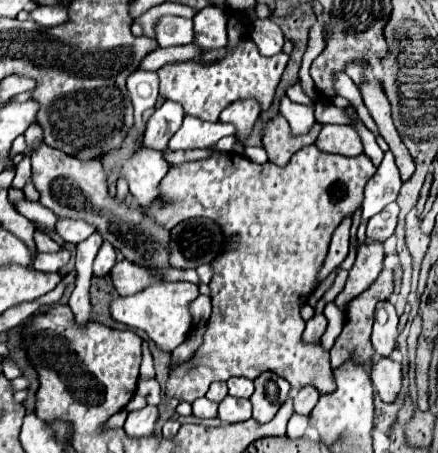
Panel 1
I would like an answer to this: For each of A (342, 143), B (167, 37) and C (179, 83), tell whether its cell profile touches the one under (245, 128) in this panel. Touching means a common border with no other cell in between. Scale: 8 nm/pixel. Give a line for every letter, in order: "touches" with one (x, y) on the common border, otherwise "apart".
A: apart
B: apart
C: touches (237, 101)

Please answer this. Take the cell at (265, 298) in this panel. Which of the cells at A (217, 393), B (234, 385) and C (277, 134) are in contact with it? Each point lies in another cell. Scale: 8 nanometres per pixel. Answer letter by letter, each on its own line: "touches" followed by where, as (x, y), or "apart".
A: touches (208, 388)
B: touches (240, 376)
C: touches (291, 157)

